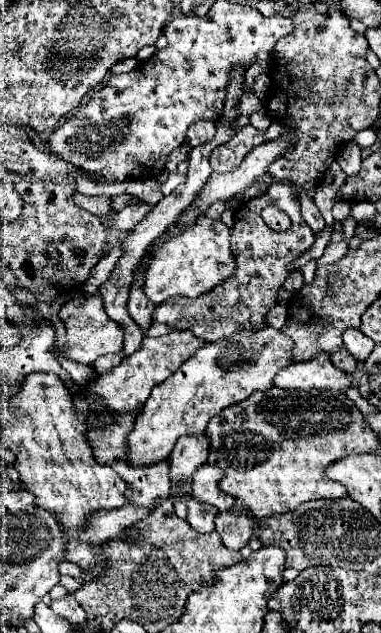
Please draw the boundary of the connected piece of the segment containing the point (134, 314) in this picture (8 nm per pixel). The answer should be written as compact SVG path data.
M138 268L136 280L134 280L132 290L130 290L130 298L128 298L128 314L130 314L130 318L134 318L134 322L138 322L144 336L146 336L146 330L150 328L154 308L156 308L156 304L146 300L144 292L142 292L142 270Z

